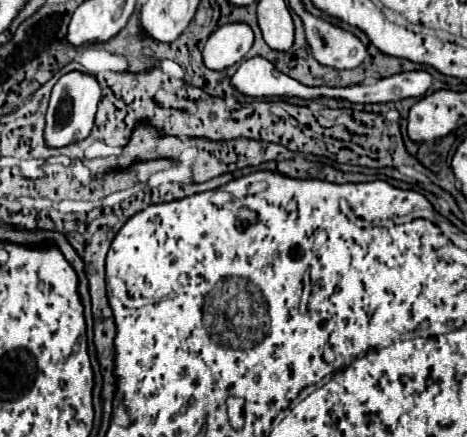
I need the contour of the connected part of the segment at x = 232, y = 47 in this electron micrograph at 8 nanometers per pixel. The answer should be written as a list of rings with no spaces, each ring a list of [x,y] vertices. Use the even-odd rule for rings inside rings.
[[[227,23],[215,29],[203,49],[203,63],[221,71],[239,63],[253,47],[253,29],[247,23]]]

